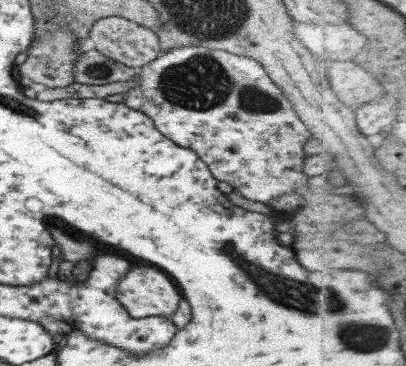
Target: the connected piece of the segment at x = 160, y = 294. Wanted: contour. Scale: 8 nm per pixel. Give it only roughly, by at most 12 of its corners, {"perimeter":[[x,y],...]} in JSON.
{"perimeter":[[135,267],[117,299],[135,319],[169,317],[182,293],[160,269]]}

